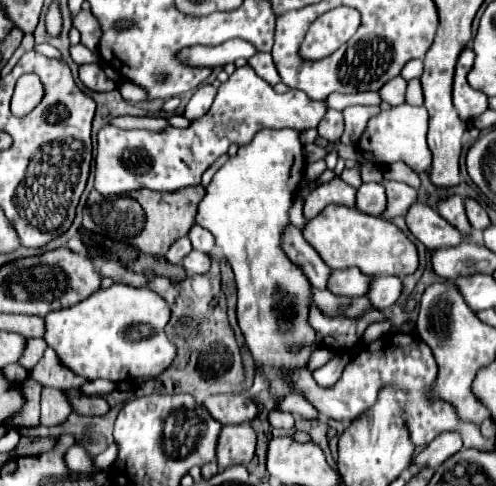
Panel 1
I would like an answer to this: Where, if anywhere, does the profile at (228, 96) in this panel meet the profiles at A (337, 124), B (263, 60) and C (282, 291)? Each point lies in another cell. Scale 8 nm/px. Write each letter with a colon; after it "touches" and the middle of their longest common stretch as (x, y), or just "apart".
A: touches (322, 119)
B: touches (258, 74)
C: touches (271, 128)

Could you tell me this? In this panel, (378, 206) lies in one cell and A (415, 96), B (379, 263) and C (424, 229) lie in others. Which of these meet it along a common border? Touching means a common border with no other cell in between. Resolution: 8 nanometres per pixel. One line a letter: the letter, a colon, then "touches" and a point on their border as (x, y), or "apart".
A: apart
B: touches (367, 212)
C: apart

